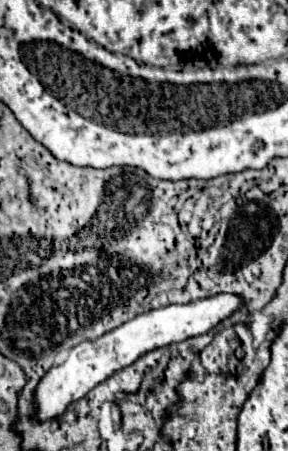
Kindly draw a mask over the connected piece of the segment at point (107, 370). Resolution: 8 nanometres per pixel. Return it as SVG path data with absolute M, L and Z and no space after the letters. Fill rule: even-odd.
M224 293L224 295L214 295L208 299L192 301L186 305L168 305L168 307L160 307L160 309L150 309L94 341L84 341L84 343L76 345L62 365L52 367L42 377L38 391L36 391L36 401L38 401L36 417L40 421L58 417L72 401L82 399L88 391L92 391L96 385L110 379L116 371L132 365L138 357L150 353L158 347L168 347L172 343L180 343L190 337L202 335L202 333L210 331L214 325L218 325L222 319L230 317L240 307L242 307L240 297Z

